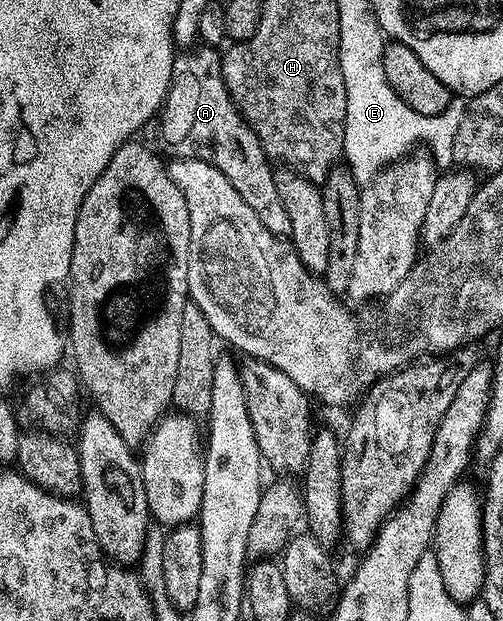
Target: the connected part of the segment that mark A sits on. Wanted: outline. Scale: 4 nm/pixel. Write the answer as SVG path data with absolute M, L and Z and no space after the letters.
M195 46L175 55L170 88L160 109L161 120L162 140L171 157L203 160L216 166L216 170L232 182L236 194L256 210L256 218L260 218L273 236L289 237L292 222L288 222L288 210L284 210L284 202L280 202L280 190L274 181L275 169L262 151L258 135L243 120L228 94L222 77L222 57L213 47Z

